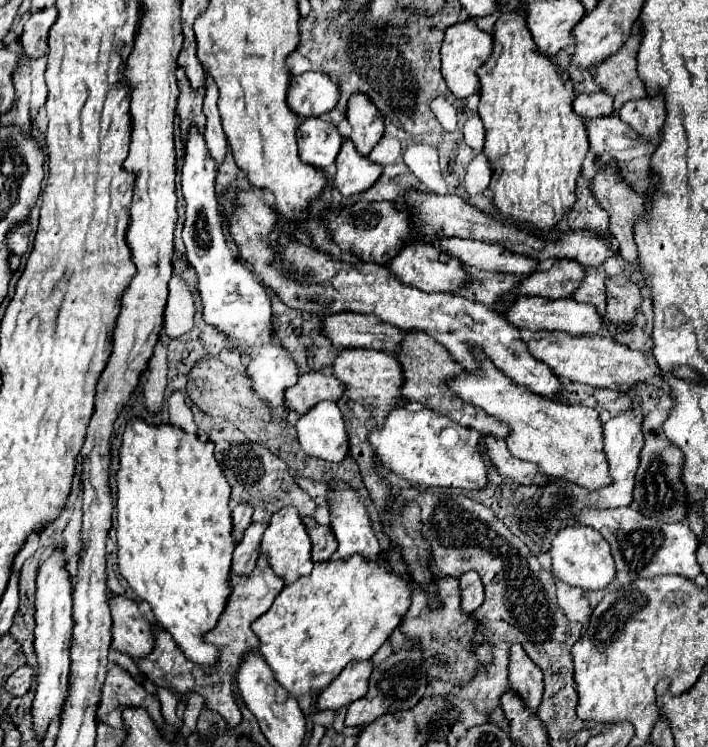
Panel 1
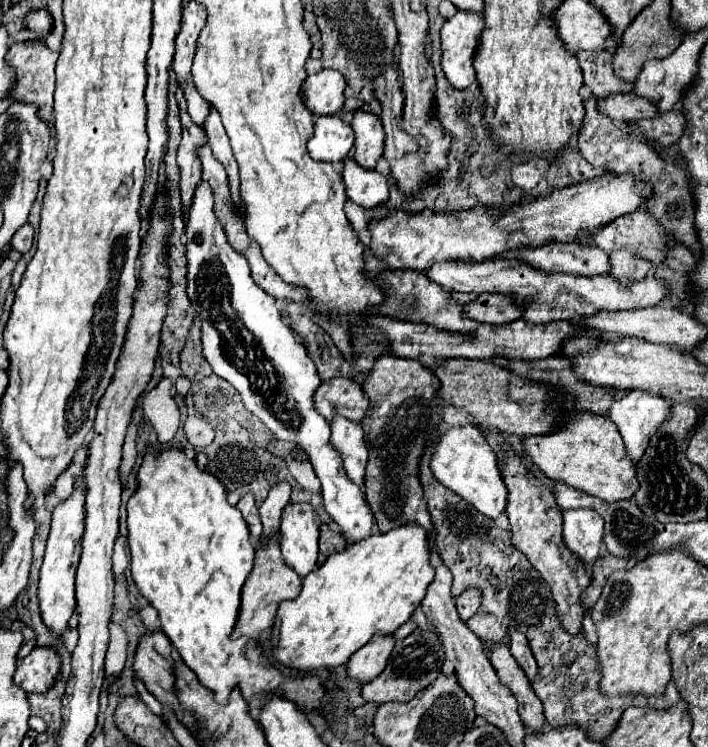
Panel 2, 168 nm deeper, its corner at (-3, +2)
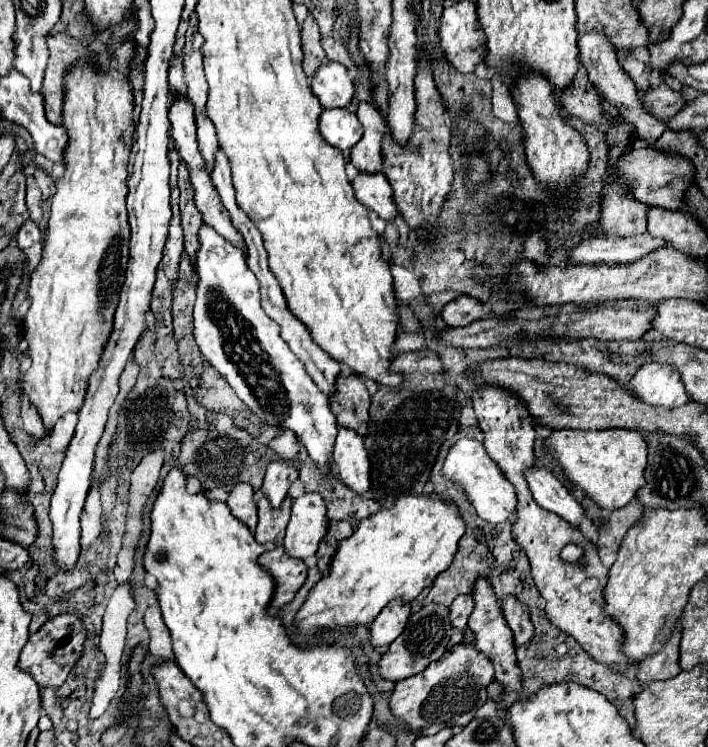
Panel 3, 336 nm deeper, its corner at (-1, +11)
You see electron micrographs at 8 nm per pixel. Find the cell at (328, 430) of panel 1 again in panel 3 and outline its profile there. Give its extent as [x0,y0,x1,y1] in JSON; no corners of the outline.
[334,428,370,492]

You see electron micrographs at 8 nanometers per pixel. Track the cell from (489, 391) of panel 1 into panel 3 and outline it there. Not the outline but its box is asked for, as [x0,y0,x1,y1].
[546,430,648,510]

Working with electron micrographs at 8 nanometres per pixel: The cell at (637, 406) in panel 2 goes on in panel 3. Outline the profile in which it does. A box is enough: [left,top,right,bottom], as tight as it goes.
[628,360,690,408]

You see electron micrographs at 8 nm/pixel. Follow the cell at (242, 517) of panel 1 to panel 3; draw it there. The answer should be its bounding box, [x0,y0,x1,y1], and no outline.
[226,484,258,530]

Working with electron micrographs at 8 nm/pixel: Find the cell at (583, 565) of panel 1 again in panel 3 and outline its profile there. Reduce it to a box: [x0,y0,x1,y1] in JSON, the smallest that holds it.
[524,464,584,526]

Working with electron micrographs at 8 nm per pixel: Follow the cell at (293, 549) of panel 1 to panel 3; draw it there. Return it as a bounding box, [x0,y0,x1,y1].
[284,492,328,560]

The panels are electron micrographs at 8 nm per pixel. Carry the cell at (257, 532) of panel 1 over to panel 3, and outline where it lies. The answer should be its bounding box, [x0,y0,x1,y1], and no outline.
[262,462,298,508]

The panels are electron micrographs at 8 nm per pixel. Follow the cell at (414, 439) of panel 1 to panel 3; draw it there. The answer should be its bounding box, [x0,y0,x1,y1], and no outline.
[444,438,516,524]

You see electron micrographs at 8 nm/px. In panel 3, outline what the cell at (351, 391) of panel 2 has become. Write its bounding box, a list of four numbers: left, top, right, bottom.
[330,374,370,436]

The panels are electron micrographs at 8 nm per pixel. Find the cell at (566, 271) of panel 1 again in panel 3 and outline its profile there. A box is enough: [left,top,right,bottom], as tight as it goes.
[440,296,490,328]

